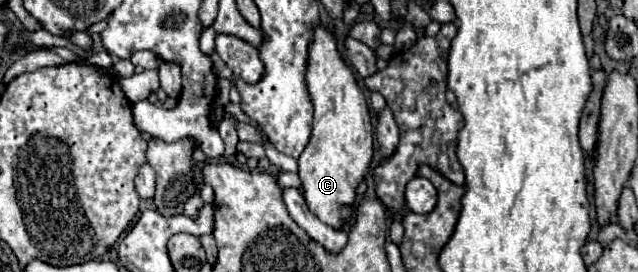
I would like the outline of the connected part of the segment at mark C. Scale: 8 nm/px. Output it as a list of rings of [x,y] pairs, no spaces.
[[[321,23],[315,25],[313,41],[309,45],[307,89],[309,89],[313,107],[315,107],[315,119],[313,119],[311,143],[305,147],[305,151],[297,159],[299,161],[299,177],[303,181],[303,195],[305,195],[307,207],[323,223],[339,229],[351,217],[351,211],[355,205],[355,187],[359,185],[359,181],[363,181],[363,177],[369,169],[369,163],[373,157],[373,127],[371,127],[371,117],[369,117],[365,95],[361,93],[353,71],[345,65],[339,49],[337,49],[335,35],[327,27],[323,27]]]

